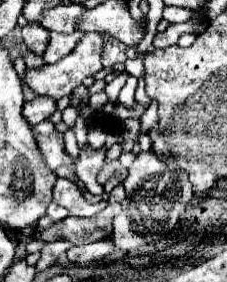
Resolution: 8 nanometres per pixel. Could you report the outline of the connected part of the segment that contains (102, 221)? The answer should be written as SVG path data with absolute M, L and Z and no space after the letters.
M109 203L106 210L98 212L92 218L76 218L68 216L50 228L36 228L32 238L40 238L42 242L52 240L68 240L72 244L90 244L96 240L104 240L112 233L113 218L121 212L120 203Z

